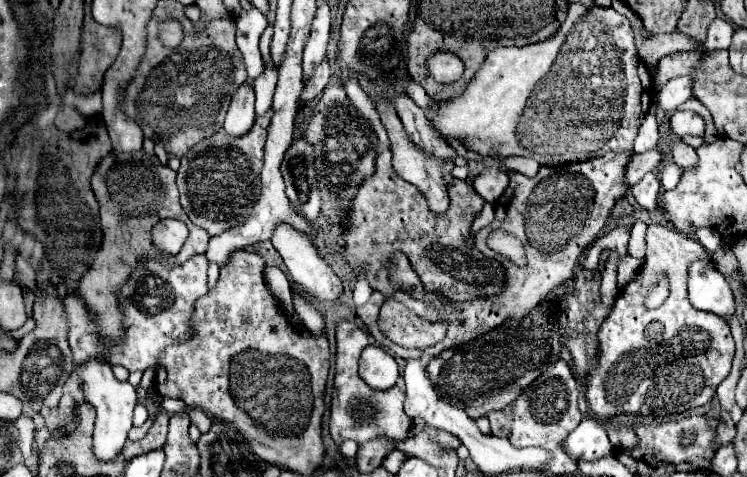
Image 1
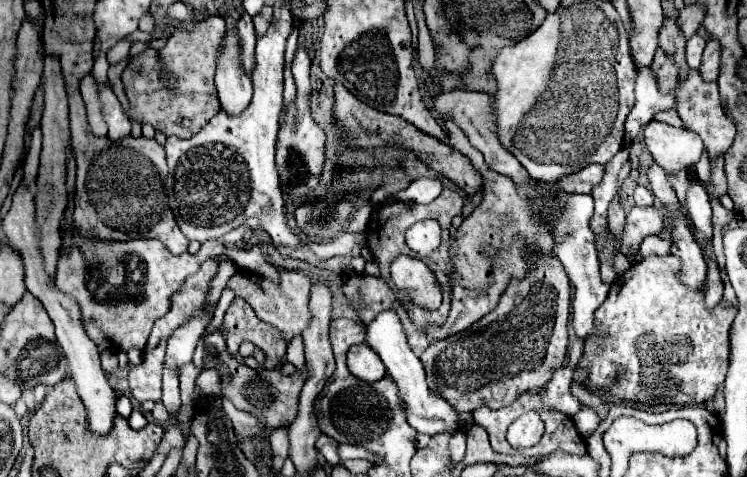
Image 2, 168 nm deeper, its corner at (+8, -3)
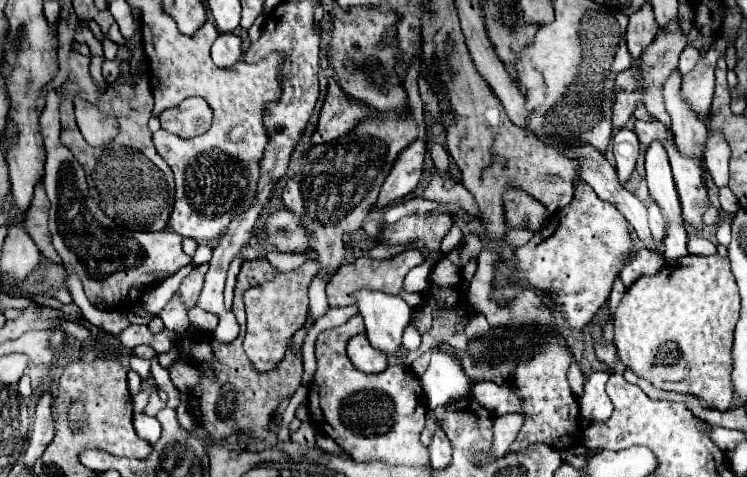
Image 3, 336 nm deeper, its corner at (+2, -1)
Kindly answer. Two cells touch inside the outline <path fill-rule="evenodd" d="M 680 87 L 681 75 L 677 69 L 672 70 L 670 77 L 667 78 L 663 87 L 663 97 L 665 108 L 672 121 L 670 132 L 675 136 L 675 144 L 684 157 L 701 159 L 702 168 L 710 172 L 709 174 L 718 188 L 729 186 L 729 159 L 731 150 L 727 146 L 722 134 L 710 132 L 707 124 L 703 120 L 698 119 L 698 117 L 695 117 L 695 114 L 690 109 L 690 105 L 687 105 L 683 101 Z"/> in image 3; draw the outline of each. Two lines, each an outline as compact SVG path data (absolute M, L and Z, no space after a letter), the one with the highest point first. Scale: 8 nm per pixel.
M677 69L672 70L663 87L665 108L671 118L670 132L675 136L675 144L688 158L699 158L705 170L705 146L709 127L703 120L695 117L690 105L682 99L680 93L681 75Z
M710 132L707 134L705 146L705 166L710 172L711 178L722 188L729 186L729 159L731 150L727 146L726 140L720 133Z

